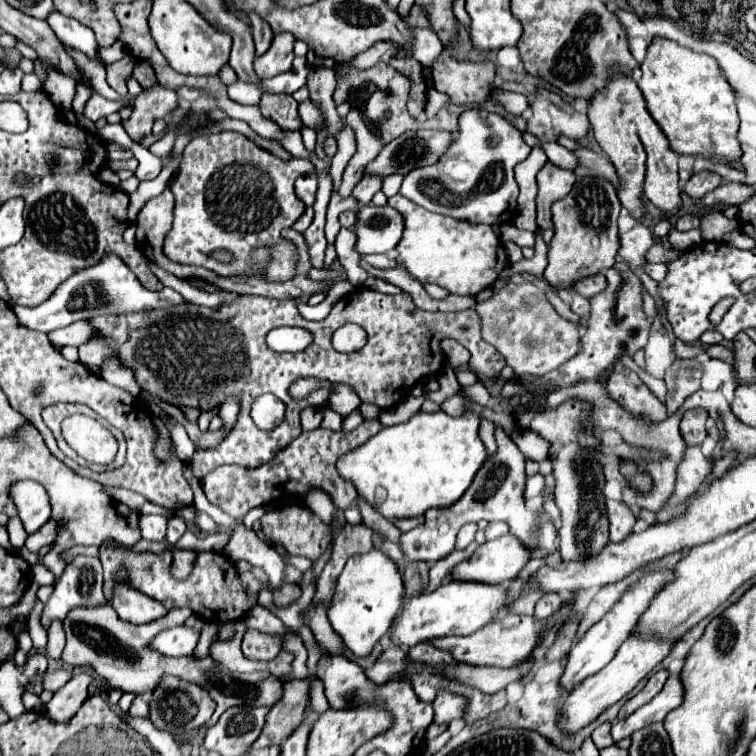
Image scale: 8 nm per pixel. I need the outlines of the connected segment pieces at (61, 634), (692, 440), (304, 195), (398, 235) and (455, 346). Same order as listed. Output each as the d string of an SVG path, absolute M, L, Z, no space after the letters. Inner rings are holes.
M58 619L52 621L50 627L47 629L47 635L48 649L46 649L46 653L48 653L52 659L60 659L66 643L66 635L62 622Z
M690 409L684 413L680 433L686 445L700 445L706 439L706 419L708 413L704 409Z
M316 173L298 177L298 181L296 181L296 195L298 195L308 207L314 205L316 191L318 191L318 179L316 179Z
M364 205L358 211L358 221L354 223L356 245L354 249L360 255L368 253L386 253L398 245L402 239L404 219L392 207L374 207Z
M446 339L442 347L444 347L446 363L448 363L454 371L470 361L470 351L468 351L466 347L462 347L460 343L456 343L456 341L452 341L452 339Z

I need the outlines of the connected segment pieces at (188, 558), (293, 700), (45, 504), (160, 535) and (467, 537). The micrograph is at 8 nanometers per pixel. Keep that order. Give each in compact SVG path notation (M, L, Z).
M174 549L174 563L172 563L172 573L174 577L186 577L186 573L192 571L192 563L196 559L196 551L190 549Z
M298 679L286 683L282 699L270 709L266 725L258 741L254 741L252 749L282 745L282 741L290 737L290 733L302 723L306 705L308 705L308 685Z
M16 481L10 487L10 495L24 495L16 497L14 505L28 535L36 533L44 523L50 521L50 499L46 497L46 489L36 481Z
M140 515L138 529L146 541L164 541L166 539L166 517L164 515Z
M470 523L470 525L464 525L458 533L458 539L456 539L456 549L466 549L472 541L474 541L474 535L478 531L478 525L476 523Z

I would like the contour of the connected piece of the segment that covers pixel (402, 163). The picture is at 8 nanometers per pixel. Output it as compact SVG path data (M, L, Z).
M422 129L404 133L402 137L384 145L380 155L366 167L366 173L380 177L390 173L406 175L410 169L434 165L442 157L442 143L444 149L448 149L452 139L454 137L448 131Z

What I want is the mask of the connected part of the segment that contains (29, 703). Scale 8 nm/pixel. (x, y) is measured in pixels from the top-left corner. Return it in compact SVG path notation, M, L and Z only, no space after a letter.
M26 691L22 695L22 703L24 703L24 707L28 711L40 711L42 709L42 701L40 701L40 697L34 691Z

